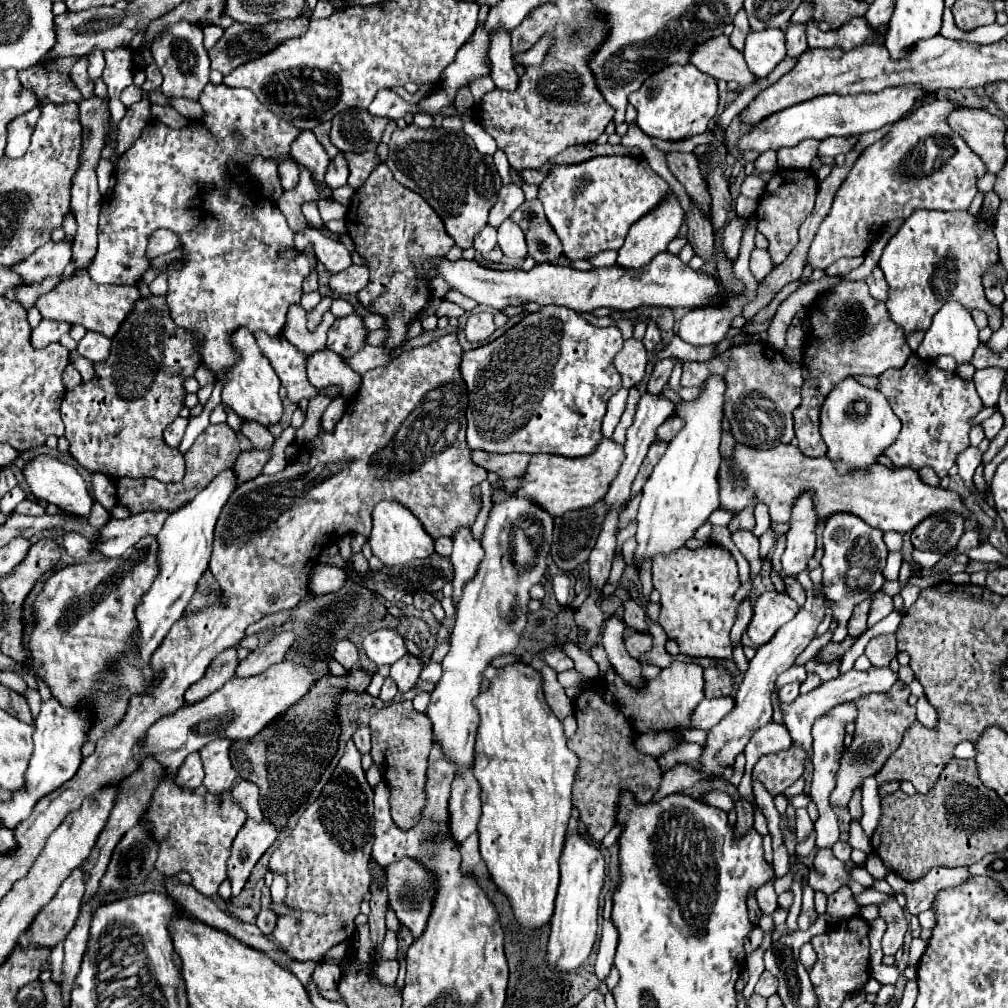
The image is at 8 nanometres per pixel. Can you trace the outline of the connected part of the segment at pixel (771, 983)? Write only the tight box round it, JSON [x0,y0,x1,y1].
[754,971,778,997]

